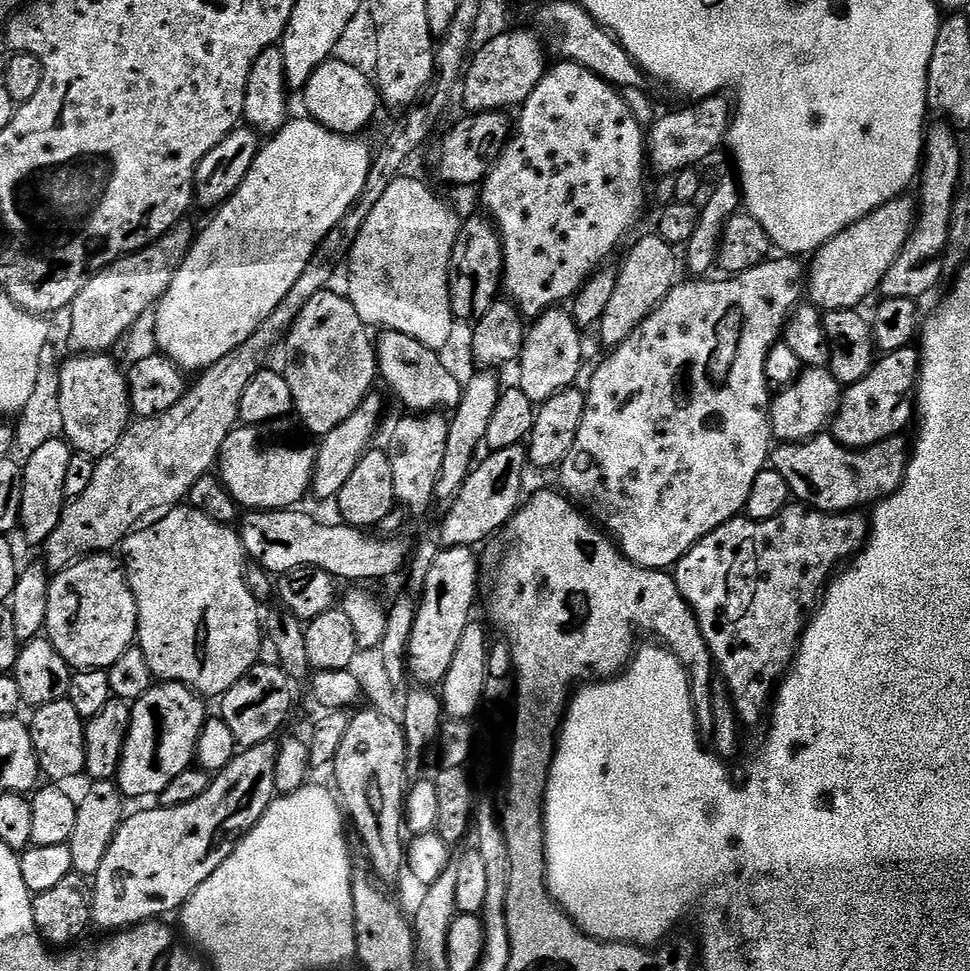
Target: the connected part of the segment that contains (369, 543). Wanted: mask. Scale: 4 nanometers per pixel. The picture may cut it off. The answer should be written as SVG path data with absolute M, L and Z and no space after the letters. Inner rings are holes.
M300 508L252 510L247 513L248 521L242 527L242 539L249 557L258 555L259 564L266 570L285 576L290 572L306 567L317 567L330 573L335 579L352 580L362 584L364 580L382 580L399 572L407 563L406 548L398 538L383 538L363 529L352 528L342 522L324 524Z

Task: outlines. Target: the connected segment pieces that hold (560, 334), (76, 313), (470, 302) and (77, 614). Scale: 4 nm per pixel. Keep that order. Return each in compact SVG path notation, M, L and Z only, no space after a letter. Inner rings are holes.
M564 306L549 308L531 321L524 338L524 347L520 350L518 387L533 405L539 406L563 388L571 388L577 383L580 367L584 364L584 340L580 337L580 331L581 325Z
M178 223L147 248L121 256L84 281L70 306L70 313L72 336L84 347L81 349L85 353L104 354L112 350L108 348L114 347L147 312L149 315L159 304L192 247L194 228L192 232L191 226L186 223Z
M474 216L461 223L460 233L452 251L452 264L448 267L448 289L452 299L452 315L457 321L479 318L498 299L502 288L504 251L499 231L488 218Z
M89 554L51 577L44 624L46 639L73 670L111 668L114 662L118 662L118 658L122 658L127 648L133 647L138 636L137 619L136 599L132 596L132 589L128 587L125 569L121 561L117 557L115 560L112 554Z

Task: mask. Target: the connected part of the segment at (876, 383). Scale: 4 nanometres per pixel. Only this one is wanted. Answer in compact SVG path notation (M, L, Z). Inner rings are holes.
M909 346L881 355L872 369L857 384L843 389L840 411L831 425L831 435L847 448L869 448L887 436L905 431L908 419L914 416L914 393L918 388L918 352Z

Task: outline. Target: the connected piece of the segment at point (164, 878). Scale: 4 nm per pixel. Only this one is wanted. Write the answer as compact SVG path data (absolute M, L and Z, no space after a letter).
M272 742L245 747L235 755L231 763L209 779L205 792L193 801L169 808L156 806L146 809L145 812L136 812L133 816L125 815L91 885L92 924L100 927L101 933L112 934L117 930L134 928L138 924L164 918L167 912L175 913L183 908L185 902L194 894L194 890L198 890L198 886L202 886L202 882L206 882L206 878L214 874L217 861L212 860L212 847L215 846L220 831L247 806L248 799L255 794L259 784L273 779L277 755L277 745Z

